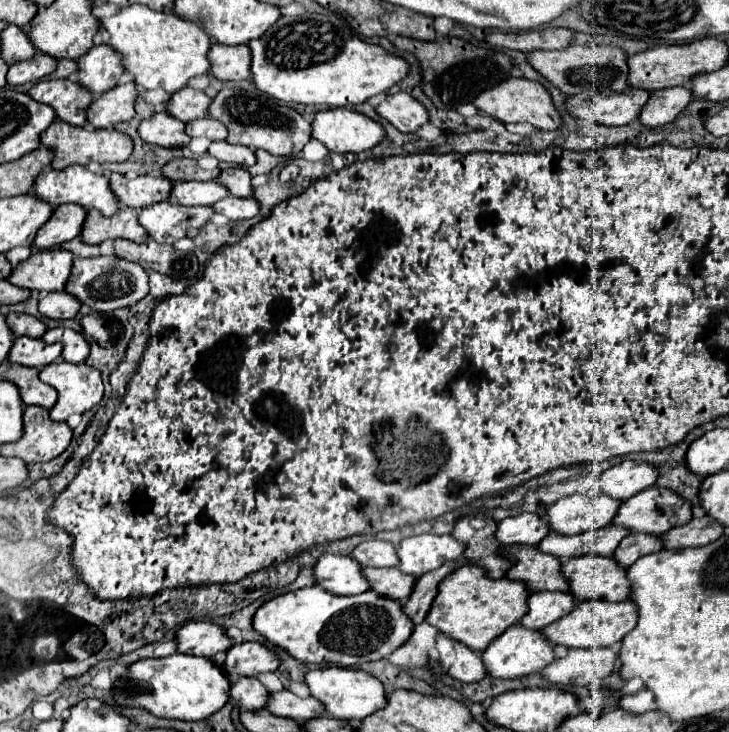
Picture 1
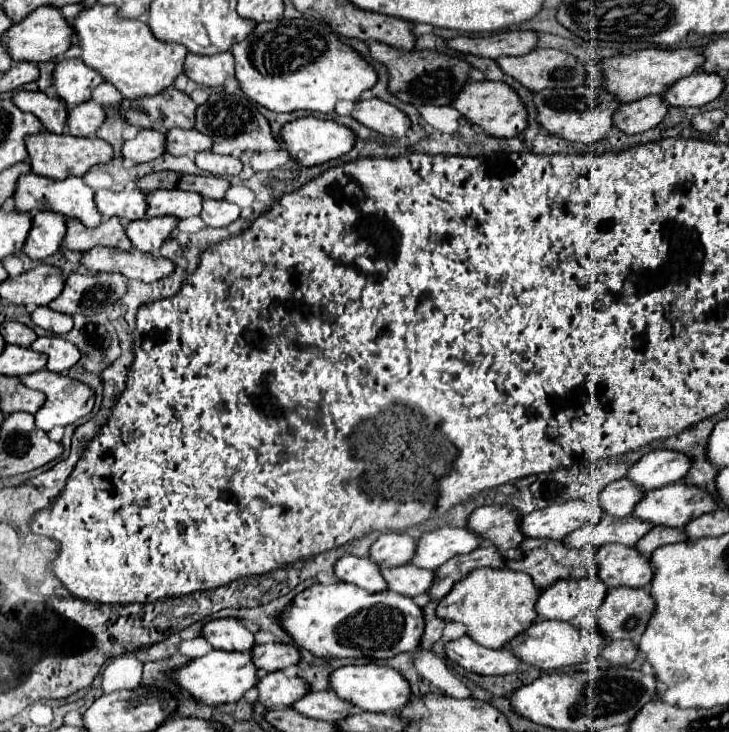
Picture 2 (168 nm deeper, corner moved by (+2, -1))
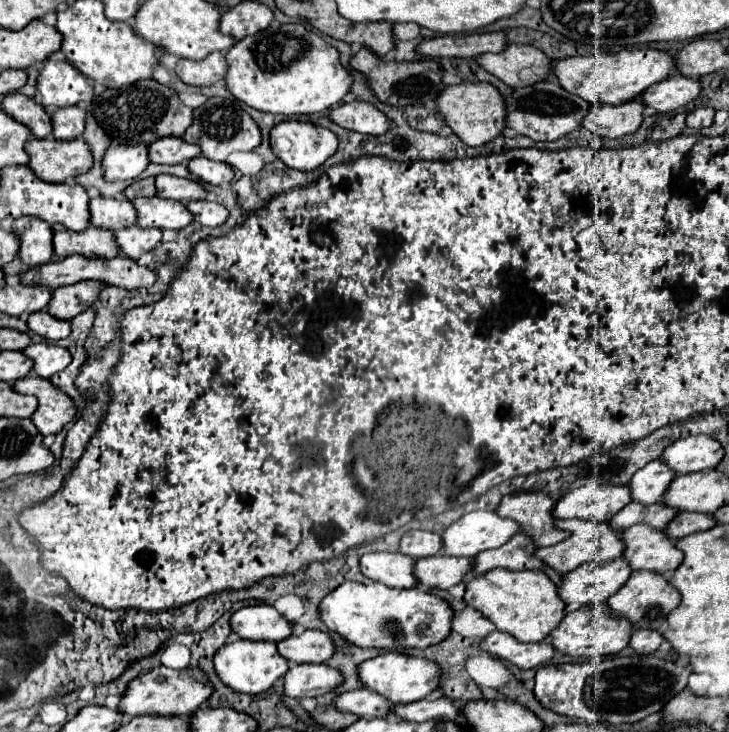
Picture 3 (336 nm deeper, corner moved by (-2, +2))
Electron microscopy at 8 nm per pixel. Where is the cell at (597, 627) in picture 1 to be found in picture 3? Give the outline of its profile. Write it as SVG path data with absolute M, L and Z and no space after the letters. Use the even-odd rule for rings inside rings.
M637 570L629 576L629 580L611 596L611 610L617 614L627 616L633 626L647 628L647 630L663 630L667 614L677 608L681 602L681 594L671 582L667 580L667 574L651 572L651 570Z

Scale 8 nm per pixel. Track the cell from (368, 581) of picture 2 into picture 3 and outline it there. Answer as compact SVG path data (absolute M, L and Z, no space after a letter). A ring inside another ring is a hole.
M377 552L377 554L361 556L361 572L369 580L377 580L391 588L419 586L413 568L415 568L415 558L399 554L399 552L397 554Z

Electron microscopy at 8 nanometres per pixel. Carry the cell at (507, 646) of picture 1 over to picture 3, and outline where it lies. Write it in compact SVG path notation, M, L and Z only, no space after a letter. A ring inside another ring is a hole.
M599 604L599 606L583 606L575 612L569 612L561 620L561 624L551 632L551 638L553 638L553 646L563 654L595 658L595 656L611 656L621 652L629 644L631 632L633 632L633 624L629 622L629 618L621 618L615 612L611 614L611 608L607 604Z

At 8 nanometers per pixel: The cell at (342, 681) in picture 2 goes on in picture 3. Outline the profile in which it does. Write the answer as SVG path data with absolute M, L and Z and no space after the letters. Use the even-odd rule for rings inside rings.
M383 652L375 658L365 660L359 666L359 678L365 688L375 690L377 694L383 694L393 704L409 704L427 698L431 692L435 692L441 686L441 666L437 662L431 662L427 658L399 654L399 652Z

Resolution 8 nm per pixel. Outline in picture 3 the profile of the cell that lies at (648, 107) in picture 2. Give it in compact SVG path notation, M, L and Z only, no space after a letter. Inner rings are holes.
M639 100L619 106L591 106L587 116L581 120L581 128L603 138L621 138L641 126L643 110L645 106L641 106Z

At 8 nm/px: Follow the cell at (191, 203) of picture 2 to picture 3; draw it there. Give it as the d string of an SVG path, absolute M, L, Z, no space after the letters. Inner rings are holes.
M157 196L137 198L133 206L137 210L137 226L141 228L181 230L193 220L193 216L189 216L189 210L185 210L185 204L161 200Z

